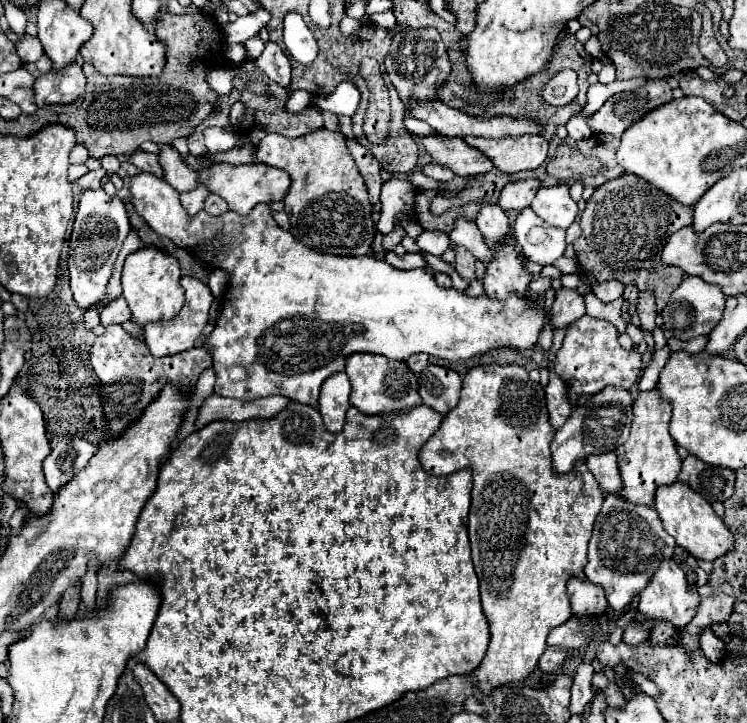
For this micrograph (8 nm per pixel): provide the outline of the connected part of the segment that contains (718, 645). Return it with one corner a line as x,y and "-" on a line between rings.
711,628
701,630
701,650
705,652
705,656
711,662
721,662
723,654
725,654
725,642
721,638
717,638

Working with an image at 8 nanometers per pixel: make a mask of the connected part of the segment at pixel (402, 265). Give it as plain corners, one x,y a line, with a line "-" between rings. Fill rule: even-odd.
385,252
385,262
389,262
397,270
413,270
413,268
427,266
427,262
421,254
409,254
409,252
405,256
397,256
395,252

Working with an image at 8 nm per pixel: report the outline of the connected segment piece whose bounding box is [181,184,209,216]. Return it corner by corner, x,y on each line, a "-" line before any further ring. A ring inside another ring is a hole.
201,184
197,190
193,190
193,192
185,192
185,194
181,194
181,204
183,204
185,212
187,212
189,216
201,212
207,194
209,194
209,190
205,190
203,184

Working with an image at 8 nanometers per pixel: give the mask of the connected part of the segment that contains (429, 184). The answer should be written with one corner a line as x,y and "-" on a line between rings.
422,172
411,173
407,178
416,188
442,190
443,182
439,182
425,176

